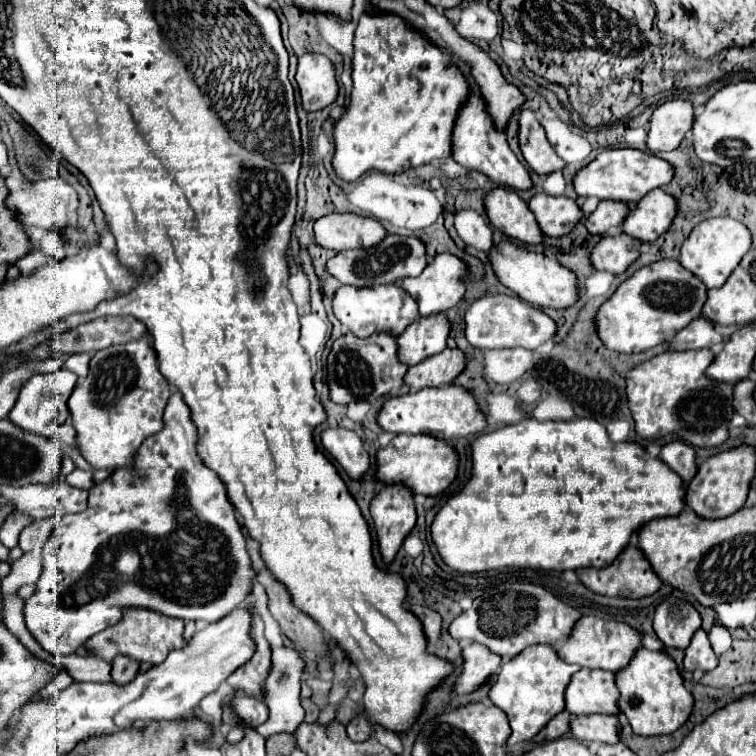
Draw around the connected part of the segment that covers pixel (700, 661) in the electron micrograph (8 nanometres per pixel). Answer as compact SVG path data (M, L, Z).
M698 629L694 633L694 639L690 641L690 645L686 647L686 657L684 657L684 667L688 671L710 671L718 665L718 657L710 645L710 639L706 635L704 629Z

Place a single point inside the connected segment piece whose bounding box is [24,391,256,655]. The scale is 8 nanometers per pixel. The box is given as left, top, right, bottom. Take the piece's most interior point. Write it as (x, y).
(160, 533)

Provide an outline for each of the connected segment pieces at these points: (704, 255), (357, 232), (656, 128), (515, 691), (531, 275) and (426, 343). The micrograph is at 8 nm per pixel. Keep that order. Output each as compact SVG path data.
M718 217L718 219L706 219L700 225L696 225L690 233L690 237L682 245L680 263L690 269L694 275L698 275L708 289L720 287L730 273L738 267L744 253L752 247L752 233L750 229L732 219L732 217Z
M330 213L316 221L314 233L318 245L334 251L368 249L386 237L380 221L356 213Z
M672 99L656 107L650 119L648 131L648 149L652 153L674 151L684 135L692 129L694 123L694 105L684 99Z
M546 643L530 645L526 647L526 651L502 665L502 671L488 695L492 703L500 707L512 723L508 745L534 737L554 715L558 715L558 711L564 709L564 691L576 671L580 671L580 667L562 661L556 649Z
M502 241L490 251L492 269L496 271L496 277L502 285L510 287L522 301L534 305L534 307L550 307L550 309L568 309L578 301L578 281L576 275L560 265L556 259L530 251L524 247L518 247L510 241Z
M446 313L416 319L398 337L398 357L406 365L418 365L422 359L444 351L450 335L450 319Z

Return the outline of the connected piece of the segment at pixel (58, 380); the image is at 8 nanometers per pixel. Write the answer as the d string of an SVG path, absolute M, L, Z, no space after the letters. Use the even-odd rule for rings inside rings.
M60 367L58 371L54 373L40 373L40 375L34 375L26 381L26 385L22 387L20 391L20 397L14 405L14 409L10 411L10 421L26 431L34 431L38 435L44 435L44 437L54 437L56 435L56 429L64 423L64 419L70 415L68 413L68 397L72 395L72 389L76 385L76 375L64 367Z

